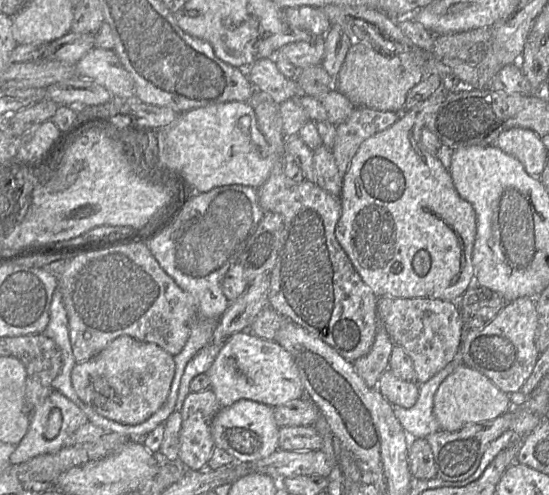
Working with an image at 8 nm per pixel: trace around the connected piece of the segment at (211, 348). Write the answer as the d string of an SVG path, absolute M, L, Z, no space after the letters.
M224 342L207 343L186 364L186 367L181 377L177 400L175 404L176 411L180 412L186 396L188 395L188 393L190 393L189 385L191 380L195 376L201 373L206 373L209 370L223 345Z

